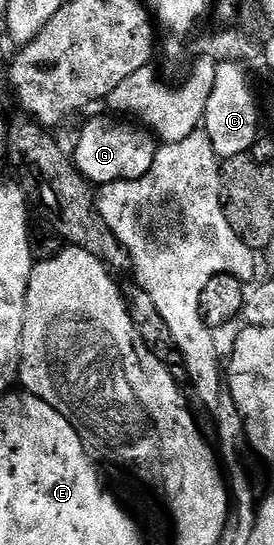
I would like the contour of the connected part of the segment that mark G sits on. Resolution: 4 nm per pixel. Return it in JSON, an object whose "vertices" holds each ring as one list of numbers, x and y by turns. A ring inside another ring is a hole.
{"vertices":[[119,117,110,118,89,120,75,143,75,151,73,150,75,168,92,185,140,179,149,173,149,169,153,169,157,150,155,136,134,122]]}

